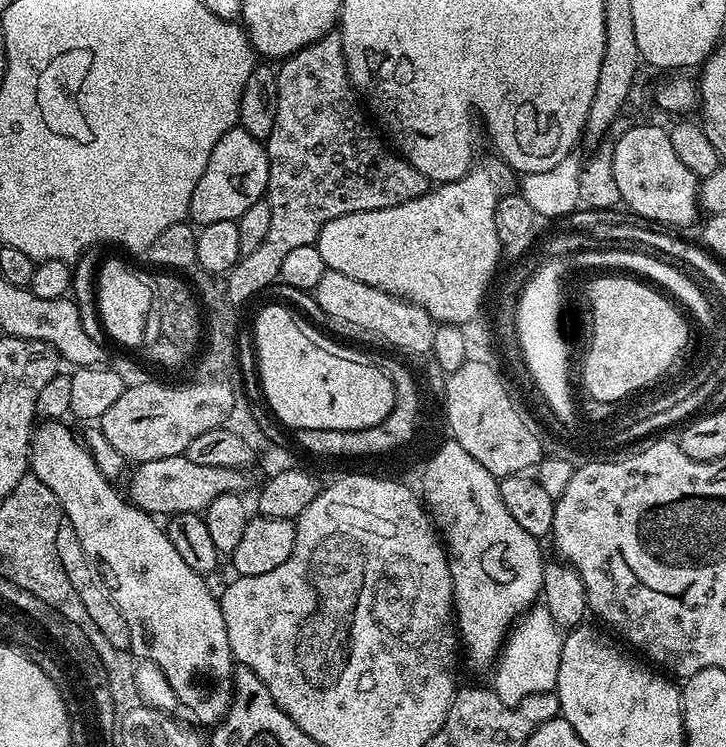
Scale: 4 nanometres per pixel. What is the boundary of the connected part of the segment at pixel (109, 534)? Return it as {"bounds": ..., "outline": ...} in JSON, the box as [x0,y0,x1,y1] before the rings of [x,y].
{"bounds":[30,420,234,726],"outline":[[[46,420],[35,425],[30,453],[31,475],[46,482],[46,486],[54,490],[65,521],[72,524],[74,531],[79,534],[82,550],[86,550],[86,554],[94,561],[104,578],[104,587],[111,594],[122,618],[126,618],[126,626],[130,626],[134,652],[161,668],[174,694],[188,712],[190,710],[196,715],[198,723],[207,726],[219,724],[232,705],[234,661],[217,593],[208,589],[204,581],[207,579],[201,573],[186,566],[178,550],[174,550],[174,542],[170,542],[161,521],[125,498],[121,489],[119,492],[117,485],[105,478],[98,466],[94,466],[94,458],[84,447],[83,439],[77,433],[75,436],[66,425],[58,420]]]}

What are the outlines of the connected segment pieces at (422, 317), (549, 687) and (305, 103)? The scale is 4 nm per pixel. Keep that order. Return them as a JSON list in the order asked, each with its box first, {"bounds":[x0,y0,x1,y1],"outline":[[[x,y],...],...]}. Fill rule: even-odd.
[{"bounds":[314,270,436,353],"outline":[[[327,270],[322,274],[322,282],[318,282],[314,290],[315,296],[317,306],[326,315],[333,316],[344,324],[353,324],[372,336],[381,336],[386,343],[393,344],[396,348],[405,348],[408,352],[431,353],[436,333],[432,315],[411,300],[401,300],[374,286],[366,286],[354,278],[346,278]]]},{"bounds":[490,606,564,706],"outline":[[[533,606],[516,621],[508,639],[505,640],[503,648],[500,650],[499,657],[494,665],[496,673],[492,676],[490,687],[492,691],[502,698],[502,702],[513,706],[521,704],[527,696],[533,696],[539,692],[551,692],[558,682],[558,662],[562,658],[562,646],[564,636],[560,625],[554,622],[554,618],[542,606]]]},{"bounds":[226,31,430,305],"outline":[[[339,31],[328,32],[322,38],[318,38],[318,42],[289,56],[279,65],[276,77],[278,78],[278,114],[274,114],[274,130],[270,130],[266,141],[268,149],[266,199],[270,206],[270,230],[266,233],[262,246],[258,246],[258,250],[253,252],[243,253],[240,261],[232,267],[231,272],[227,273],[226,295],[233,305],[250,299],[255,292],[262,291],[267,284],[275,285],[280,279],[282,262],[286,254],[292,253],[297,246],[315,244],[326,222],[334,218],[342,218],[346,214],[398,206],[402,202],[418,198],[430,188],[429,180],[421,172],[414,170],[414,166],[410,166],[403,156],[393,151],[375,127],[372,129],[368,125],[369,117],[358,103],[358,93],[352,87],[352,79],[348,77]]]}]

